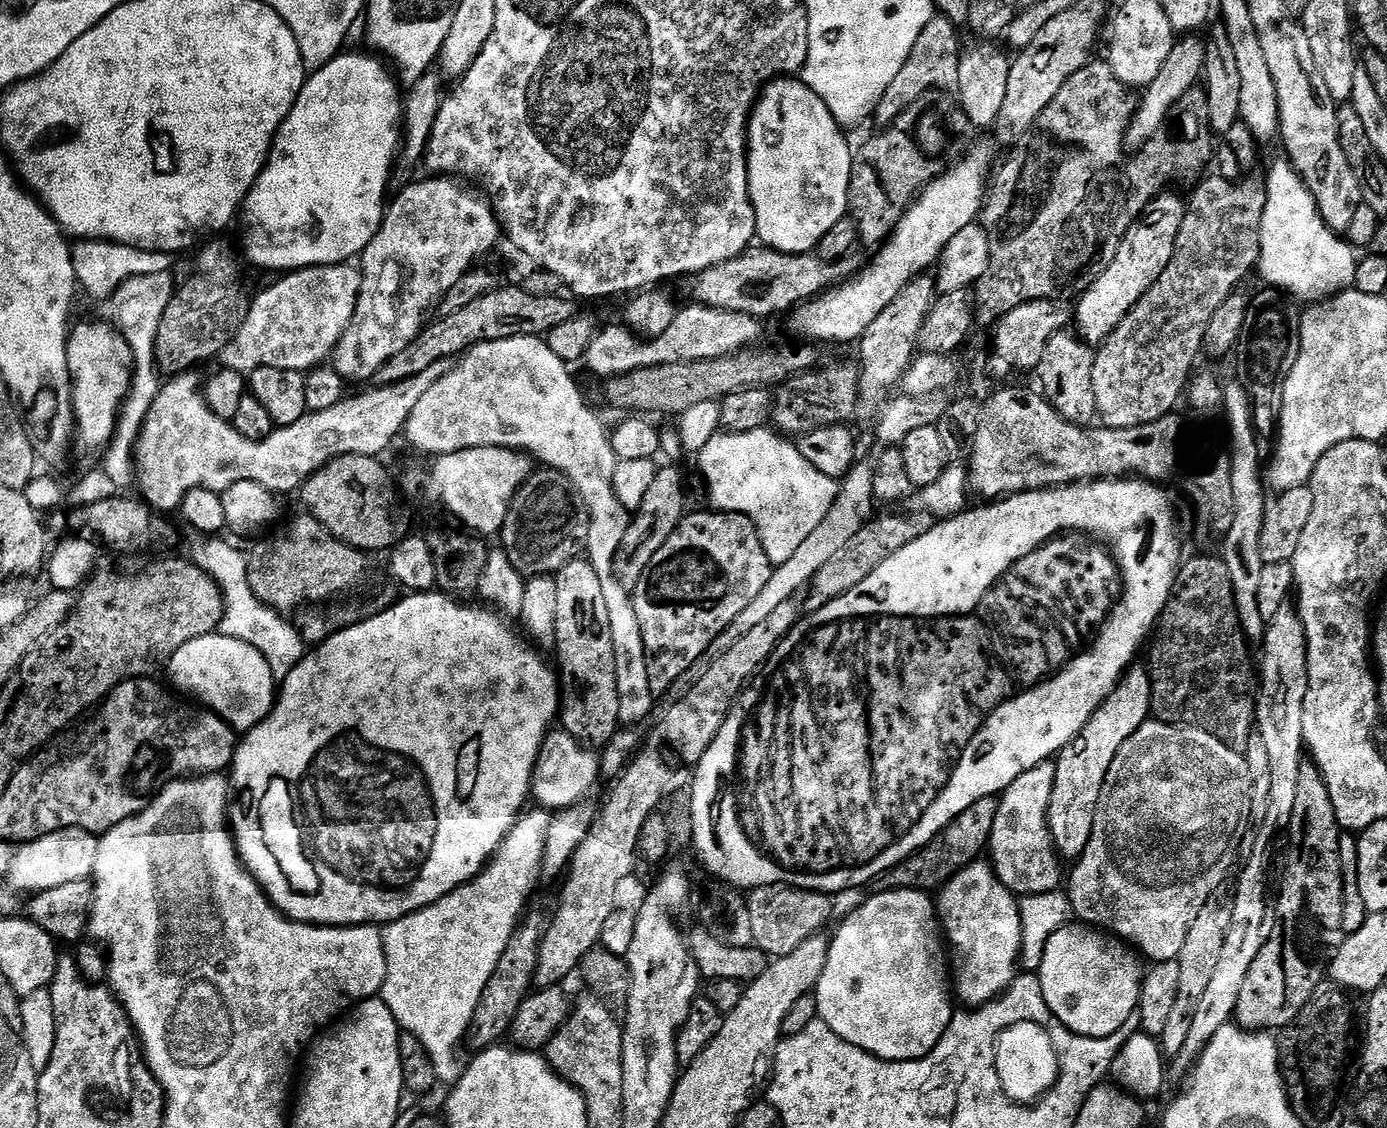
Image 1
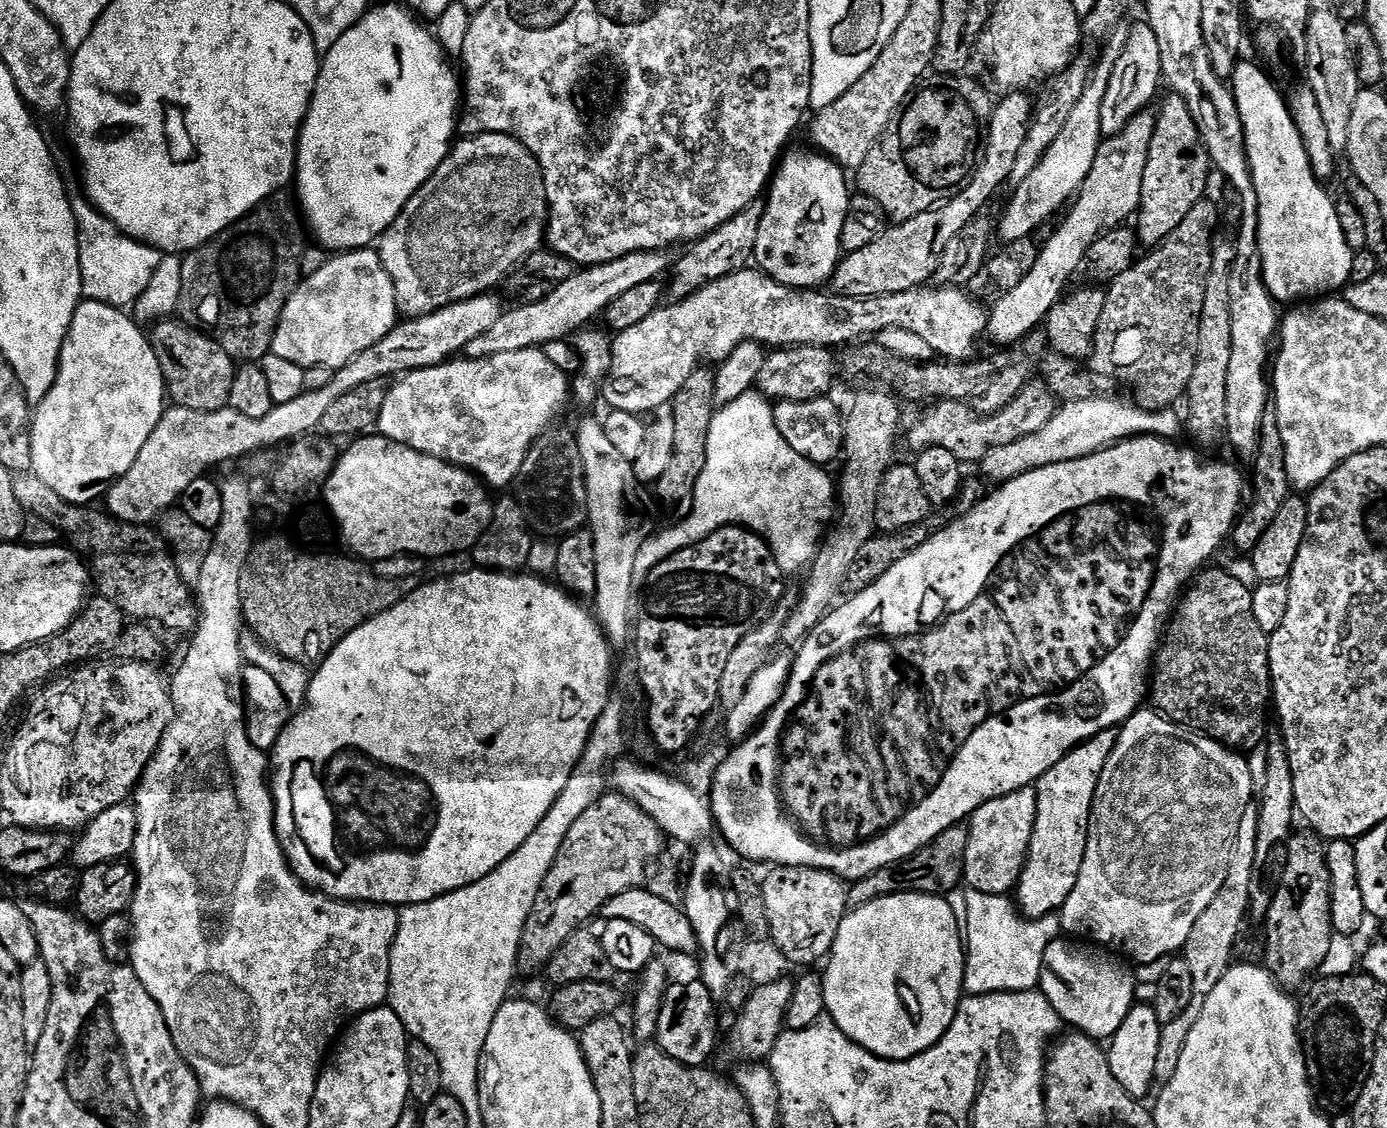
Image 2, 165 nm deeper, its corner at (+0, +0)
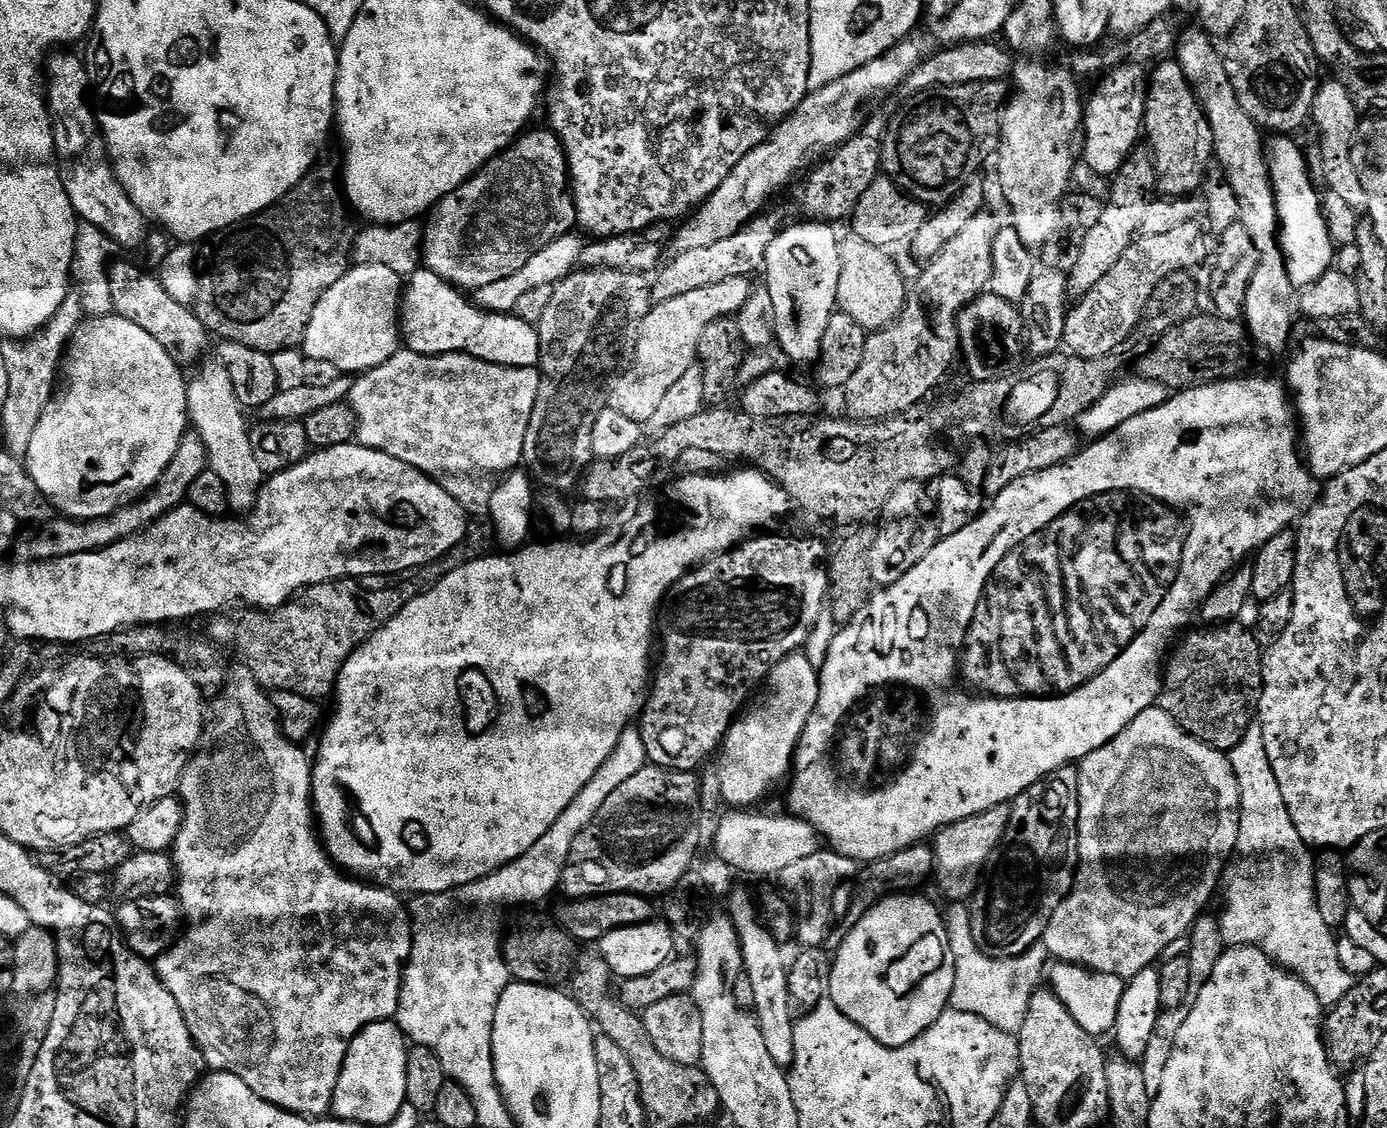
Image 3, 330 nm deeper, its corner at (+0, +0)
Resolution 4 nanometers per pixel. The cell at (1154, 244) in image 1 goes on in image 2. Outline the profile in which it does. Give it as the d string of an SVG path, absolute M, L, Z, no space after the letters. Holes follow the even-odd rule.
M1168 94L1164 101L1159 101L1160 108L1156 112L1156 125L1154 136L1150 138L1150 154L1146 158L1146 170L1142 174L1142 198L1140 210L1134 220L1134 227L1140 237L1140 243L1144 246L1155 246L1162 243L1178 226L1182 226L1182 218L1194 210L1194 206L1205 199L1208 188L1208 172L1210 173L1210 161L1208 151L1204 148L1204 142L1200 138L1200 131L1196 120L1190 114L1186 102L1180 96Z

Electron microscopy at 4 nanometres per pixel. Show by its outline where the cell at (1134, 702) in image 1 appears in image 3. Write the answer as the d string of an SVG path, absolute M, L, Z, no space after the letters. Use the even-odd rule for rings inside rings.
M1075 767L1059 768L1034 782L1034 786L1027 788L1017 800L1011 801L1010 826L986 869L982 887L970 904L974 938L989 956L1017 956L1030 950L1030 946L1041 943L1046 926L1050 926L1050 918L1054 918L1054 910L1058 910L1070 894L1072 883L1076 880L1076 870L1080 867L1078 776L1079 771Z

